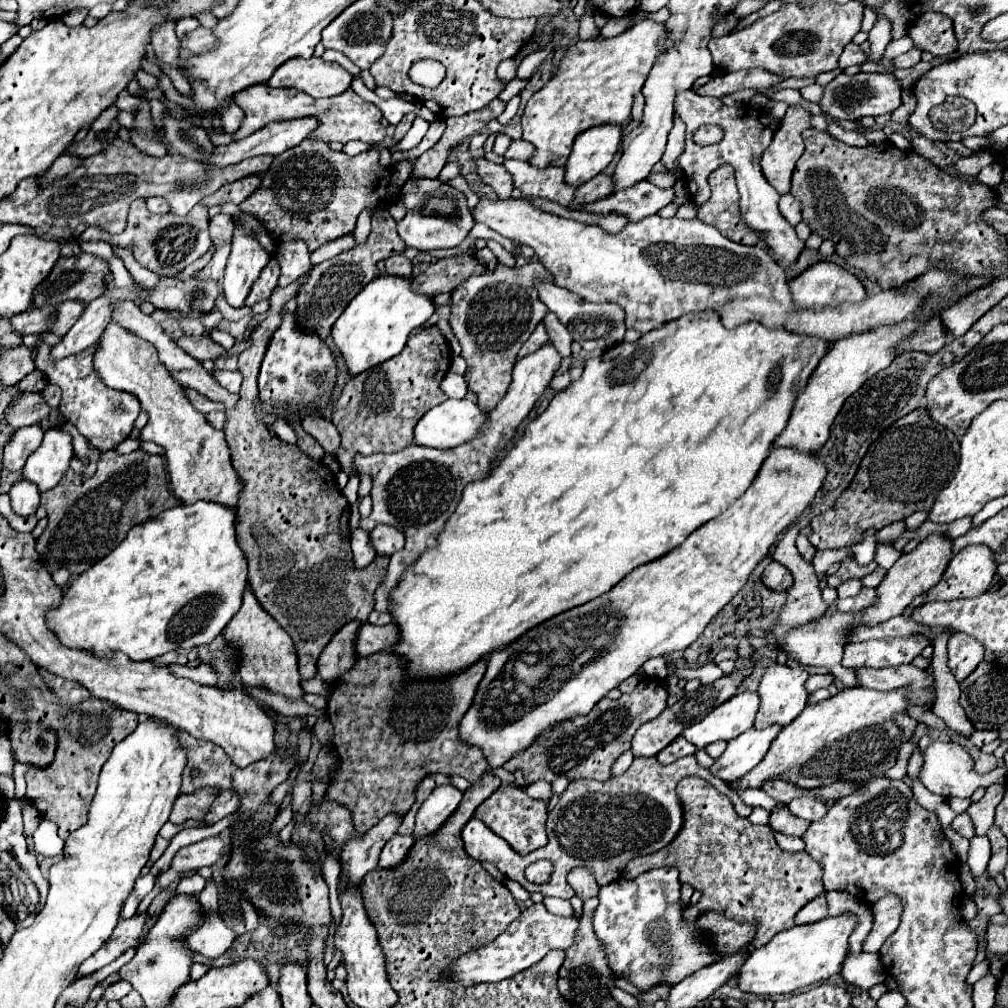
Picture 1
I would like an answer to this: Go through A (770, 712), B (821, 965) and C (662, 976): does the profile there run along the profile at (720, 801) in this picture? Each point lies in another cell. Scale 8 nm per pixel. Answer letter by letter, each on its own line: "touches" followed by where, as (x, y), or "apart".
A: apart
B: touches (772, 937)
C: touches (652, 869)

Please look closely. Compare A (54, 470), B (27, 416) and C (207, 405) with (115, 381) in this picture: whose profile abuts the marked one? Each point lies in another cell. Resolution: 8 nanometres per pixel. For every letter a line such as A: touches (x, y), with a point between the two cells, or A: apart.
A: apart
B: apart
C: touches (191, 402)

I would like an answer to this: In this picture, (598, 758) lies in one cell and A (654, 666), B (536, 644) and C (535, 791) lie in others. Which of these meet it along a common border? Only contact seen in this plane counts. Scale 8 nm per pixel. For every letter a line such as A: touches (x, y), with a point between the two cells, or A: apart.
A: touches (653, 677)
B: touches (551, 728)
C: touches (538, 781)

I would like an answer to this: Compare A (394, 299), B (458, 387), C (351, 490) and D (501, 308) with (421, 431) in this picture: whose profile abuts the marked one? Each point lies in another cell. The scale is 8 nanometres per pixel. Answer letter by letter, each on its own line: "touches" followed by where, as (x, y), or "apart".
A: apart
B: touches (455, 398)
C: apart
D: touches (480, 407)

